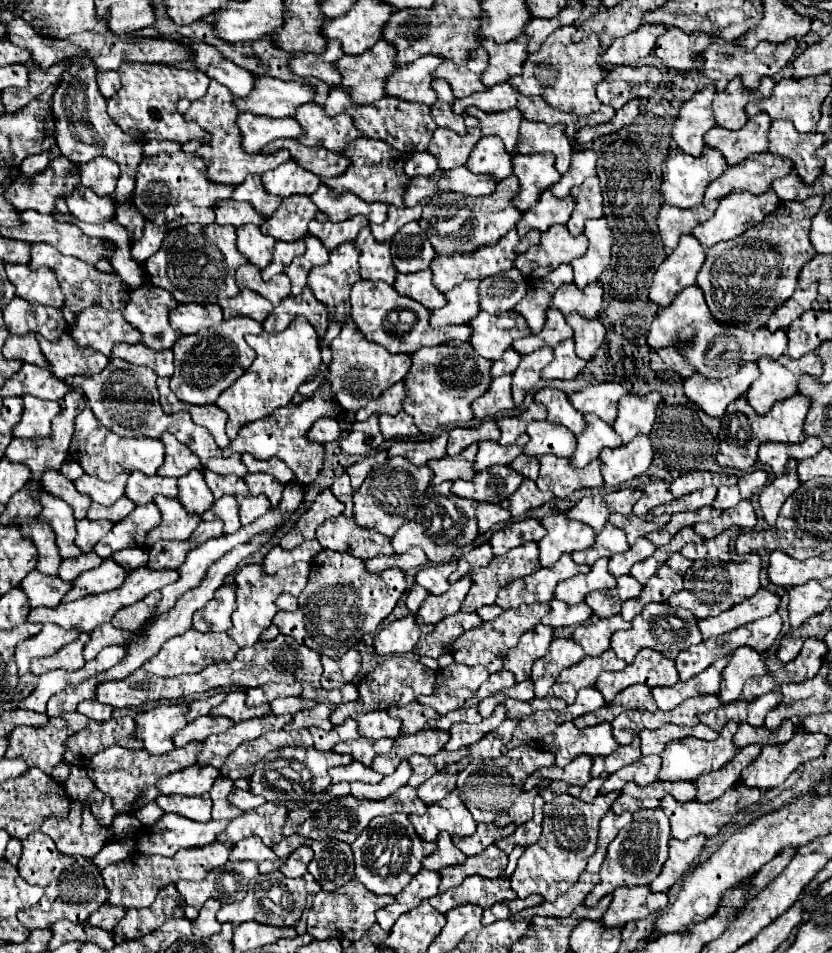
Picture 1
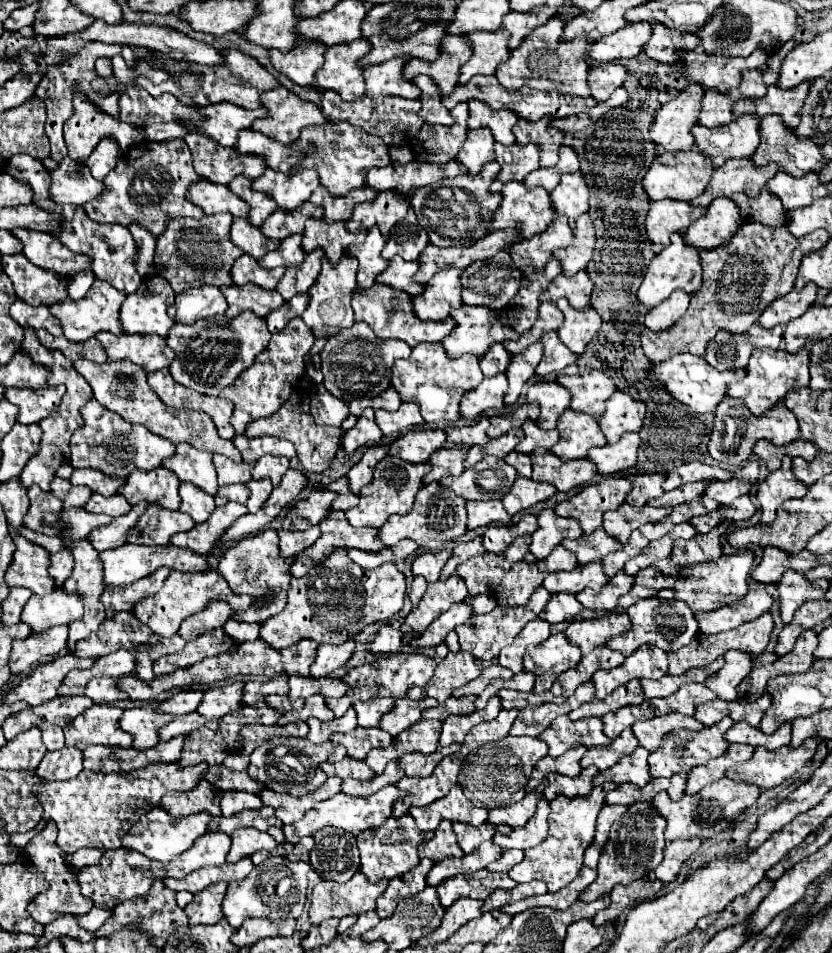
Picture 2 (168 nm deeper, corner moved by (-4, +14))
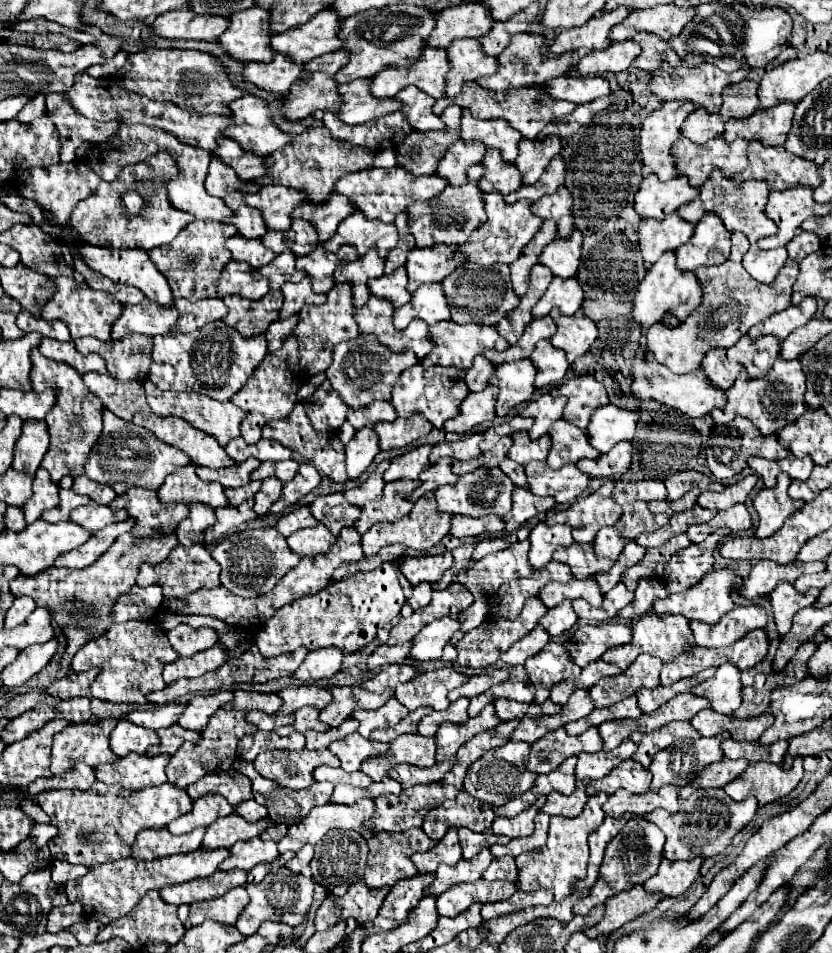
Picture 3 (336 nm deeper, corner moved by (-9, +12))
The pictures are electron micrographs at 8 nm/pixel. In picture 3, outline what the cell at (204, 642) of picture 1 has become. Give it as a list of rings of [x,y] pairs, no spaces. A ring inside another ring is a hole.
[[[214,644],[214,648],[208,648],[206,652],[198,652],[190,658],[178,658],[170,664],[164,664],[162,678],[166,684],[176,682],[178,678],[198,678],[210,670],[220,668],[226,660],[226,648],[222,648],[222,644]]]

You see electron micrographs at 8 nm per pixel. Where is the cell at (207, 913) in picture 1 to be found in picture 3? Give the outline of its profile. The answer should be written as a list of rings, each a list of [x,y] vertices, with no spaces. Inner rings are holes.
[[[232,888],[226,892],[226,896],[220,896],[218,900],[206,900],[198,902],[196,906],[190,906],[190,924],[196,926],[204,920],[216,920],[226,926],[234,926],[238,914],[248,904],[248,894],[244,888]]]

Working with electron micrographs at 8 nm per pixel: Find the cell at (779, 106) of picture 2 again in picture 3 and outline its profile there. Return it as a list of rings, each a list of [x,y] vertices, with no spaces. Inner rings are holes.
[[[776,104],[774,108],[756,110],[752,116],[736,120],[730,118],[726,122],[726,140],[732,140],[734,134],[746,138],[746,140],[762,140],[766,146],[780,146],[786,142],[786,136],[790,132],[790,124],[794,118],[796,104]]]

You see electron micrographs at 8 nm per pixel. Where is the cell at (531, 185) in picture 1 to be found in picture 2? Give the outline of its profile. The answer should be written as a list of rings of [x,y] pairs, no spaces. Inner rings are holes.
[[[495,144],[495,160],[499,162],[501,170],[495,178],[495,184],[507,184],[511,180],[523,182],[525,176],[539,168],[539,154],[537,146],[501,146]]]

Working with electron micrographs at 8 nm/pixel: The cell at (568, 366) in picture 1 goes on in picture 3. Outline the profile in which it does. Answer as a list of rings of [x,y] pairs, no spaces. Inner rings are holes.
[[[540,340],[530,358],[538,370],[536,382],[534,382],[536,388],[562,382],[570,370],[570,364],[566,360],[566,352],[552,348],[550,340]]]

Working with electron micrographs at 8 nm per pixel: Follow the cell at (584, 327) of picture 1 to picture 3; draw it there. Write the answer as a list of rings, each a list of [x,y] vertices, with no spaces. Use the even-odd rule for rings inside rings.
[[[554,308],[550,316],[558,326],[556,334],[552,336],[552,346],[562,348],[568,356],[568,362],[572,364],[578,356],[586,354],[588,348],[598,338],[596,322],[586,316],[562,316],[558,308]]]

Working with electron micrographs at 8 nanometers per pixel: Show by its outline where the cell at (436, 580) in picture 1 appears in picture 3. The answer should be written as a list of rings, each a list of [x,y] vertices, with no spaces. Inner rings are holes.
[[[434,554],[434,556],[408,556],[400,562],[400,568],[404,576],[408,578],[410,584],[420,584],[420,582],[438,582],[442,574],[452,566],[452,554]]]

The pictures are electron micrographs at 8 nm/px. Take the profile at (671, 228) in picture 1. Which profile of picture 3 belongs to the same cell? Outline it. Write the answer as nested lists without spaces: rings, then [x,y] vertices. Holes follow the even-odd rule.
[[[678,212],[662,220],[644,220],[640,226],[640,248],[648,264],[654,264],[666,250],[676,250],[688,242],[694,234],[696,224],[684,220]]]

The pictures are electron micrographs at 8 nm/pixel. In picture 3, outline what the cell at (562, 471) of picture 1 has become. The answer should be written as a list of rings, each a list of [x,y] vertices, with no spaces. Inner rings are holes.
[[[530,462],[524,466],[530,482],[530,490],[536,496],[552,496],[558,504],[576,500],[590,482],[590,476],[582,476],[576,464],[568,464],[566,468],[554,470],[546,462]]]

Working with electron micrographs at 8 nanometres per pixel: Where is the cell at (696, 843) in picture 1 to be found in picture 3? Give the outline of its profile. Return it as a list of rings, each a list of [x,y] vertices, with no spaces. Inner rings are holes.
[[[696,856],[694,860],[662,860],[656,876],[644,882],[648,892],[662,892],[664,896],[680,896],[688,890],[688,886],[698,876],[702,858]]]

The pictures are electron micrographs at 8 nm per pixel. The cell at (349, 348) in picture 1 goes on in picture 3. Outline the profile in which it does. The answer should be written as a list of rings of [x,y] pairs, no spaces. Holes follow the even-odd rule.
[[[356,336],[354,340],[346,340],[334,348],[332,364],[326,370],[326,376],[338,396],[350,406],[360,408],[368,406],[374,400],[390,400],[392,386],[396,384],[402,370],[416,364],[416,356],[412,352],[390,352],[384,344],[378,344],[376,336]]]

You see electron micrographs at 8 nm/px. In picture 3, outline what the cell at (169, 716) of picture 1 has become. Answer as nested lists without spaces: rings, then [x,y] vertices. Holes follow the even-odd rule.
[[[122,718],[118,720],[116,728],[110,734],[110,748],[118,754],[118,756],[126,756],[126,754],[146,754],[148,746],[158,744],[160,736],[154,730],[142,728],[138,724],[130,724],[130,720]]]

